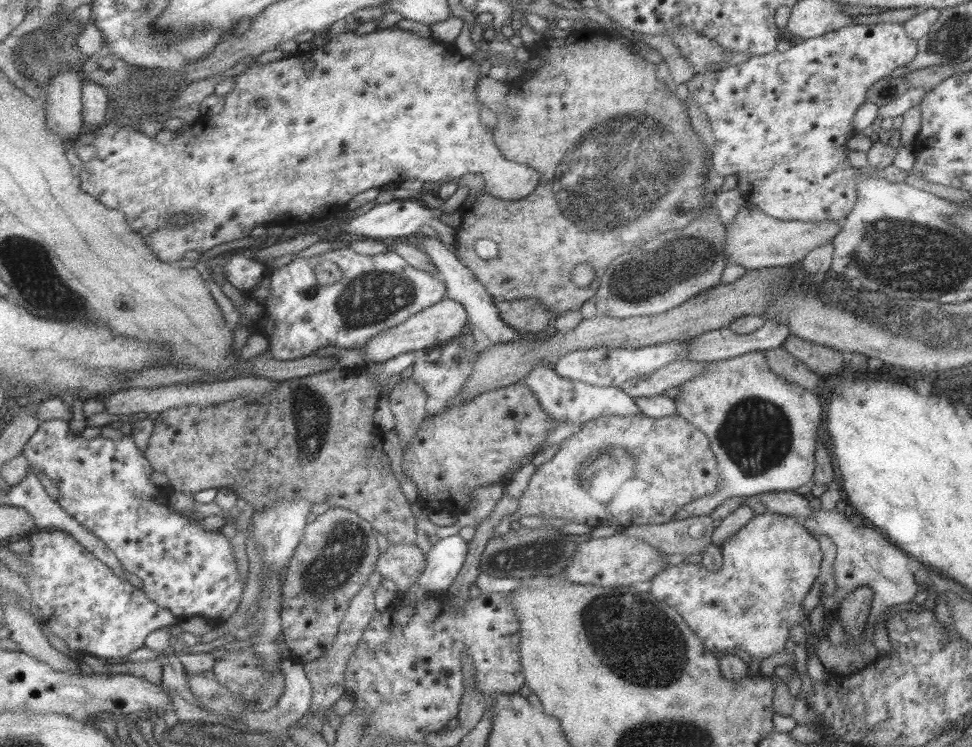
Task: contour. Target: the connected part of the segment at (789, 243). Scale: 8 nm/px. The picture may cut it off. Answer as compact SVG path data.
M741 203L735 218L725 225L724 254L727 264L738 264L746 270L785 267L798 261L816 246L828 243L841 230L841 222L821 220L819 222L783 221L763 214L755 205Z

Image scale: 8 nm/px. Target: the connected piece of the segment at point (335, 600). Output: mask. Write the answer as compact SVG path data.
M329 507L319 514L313 522L306 524L299 544L288 563L287 573L282 584L280 605L280 630L291 658L301 666L316 661L331 648L339 625L350 606L350 601L368 583L368 576L375 571L380 554L375 533L370 523L355 515L353 511Z

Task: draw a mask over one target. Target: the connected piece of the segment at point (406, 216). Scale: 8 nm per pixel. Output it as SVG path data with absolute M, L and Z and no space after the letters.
M417 197L412 199L397 199L388 203L373 205L365 213L350 217L349 222L339 223L338 227L341 228L347 237L353 236L353 238L357 238L357 236L361 236L375 239L387 237L394 239L396 236L397 238L399 236L407 236L419 230L419 227L424 224L435 230L438 236L445 242L452 242L453 230L439 221L439 215L441 213L438 208L428 208Z

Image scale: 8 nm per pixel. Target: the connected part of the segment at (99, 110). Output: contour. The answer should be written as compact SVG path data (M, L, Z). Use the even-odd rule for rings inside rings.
M82 82L80 95L83 128L93 130L103 125L109 105L106 90L95 82Z

